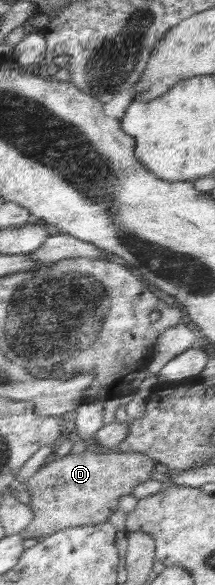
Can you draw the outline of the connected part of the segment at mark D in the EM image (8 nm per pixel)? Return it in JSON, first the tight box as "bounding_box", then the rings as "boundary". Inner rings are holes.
{"bounding_box":[19,450,157,539],"boundary":[[[56,450],[56,455],[44,464],[32,477],[25,480],[24,487],[30,494],[27,504],[34,513],[34,518],[19,534],[22,539],[43,539],[64,527],[81,526],[84,524],[104,523],[116,511],[118,499],[122,495],[132,494],[132,489],[140,483],[156,476],[157,461],[146,454],[138,452],[93,453],[85,450],[80,454],[62,454]]]}

